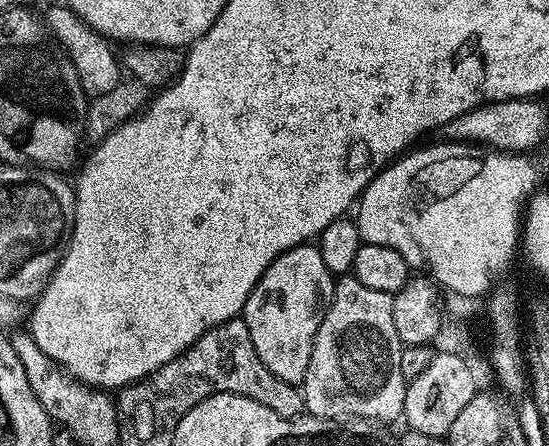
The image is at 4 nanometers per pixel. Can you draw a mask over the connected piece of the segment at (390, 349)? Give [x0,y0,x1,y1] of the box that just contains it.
[301,274,408,421]

